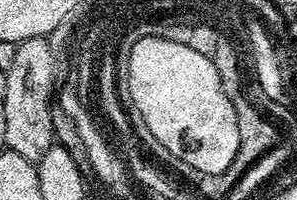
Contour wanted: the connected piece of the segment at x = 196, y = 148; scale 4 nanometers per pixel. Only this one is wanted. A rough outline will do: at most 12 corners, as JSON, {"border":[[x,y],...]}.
{"border":[[139,44],[131,100],[146,132],[199,173],[239,153],[208,54]]}

